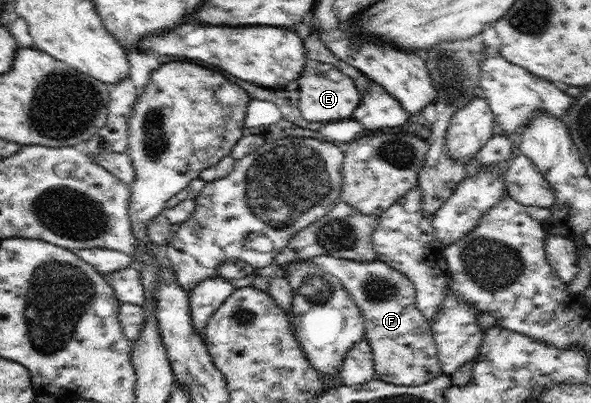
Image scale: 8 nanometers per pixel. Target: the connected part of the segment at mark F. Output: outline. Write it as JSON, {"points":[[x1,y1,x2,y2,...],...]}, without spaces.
{"points":[[322,254,307,260,321,271,337,276,362,311,365,337,371,346,379,380,416,386,435,380,443,372,431,324,418,310,415,286,405,274,378,259,365,263]]}

